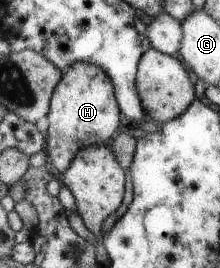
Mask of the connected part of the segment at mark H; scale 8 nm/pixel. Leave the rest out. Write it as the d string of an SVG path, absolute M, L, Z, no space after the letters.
M76 62L63 74L63 80L55 88L51 98L48 139L45 144L47 162L57 174L70 168L72 158L86 146L98 145L113 138L123 128L120 122L122 113L115 86L104 68L88 62Z

